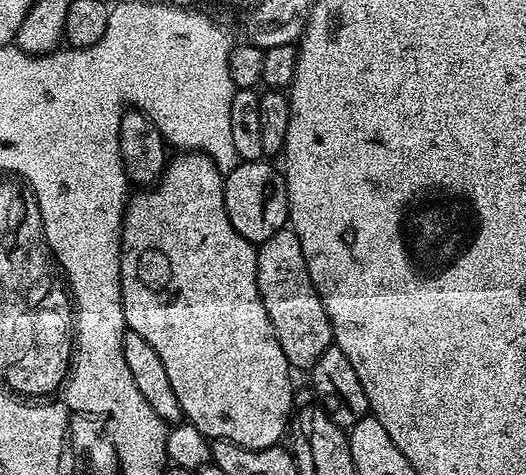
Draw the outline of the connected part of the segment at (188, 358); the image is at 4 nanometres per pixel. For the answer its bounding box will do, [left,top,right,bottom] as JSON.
[120,152,294,450]

